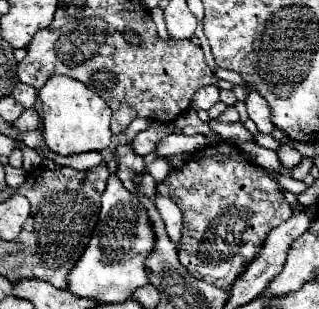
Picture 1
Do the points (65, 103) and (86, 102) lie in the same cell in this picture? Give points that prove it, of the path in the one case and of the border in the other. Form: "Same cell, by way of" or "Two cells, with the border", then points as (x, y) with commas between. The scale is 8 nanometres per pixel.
Same cell, by way of (82, 111)

